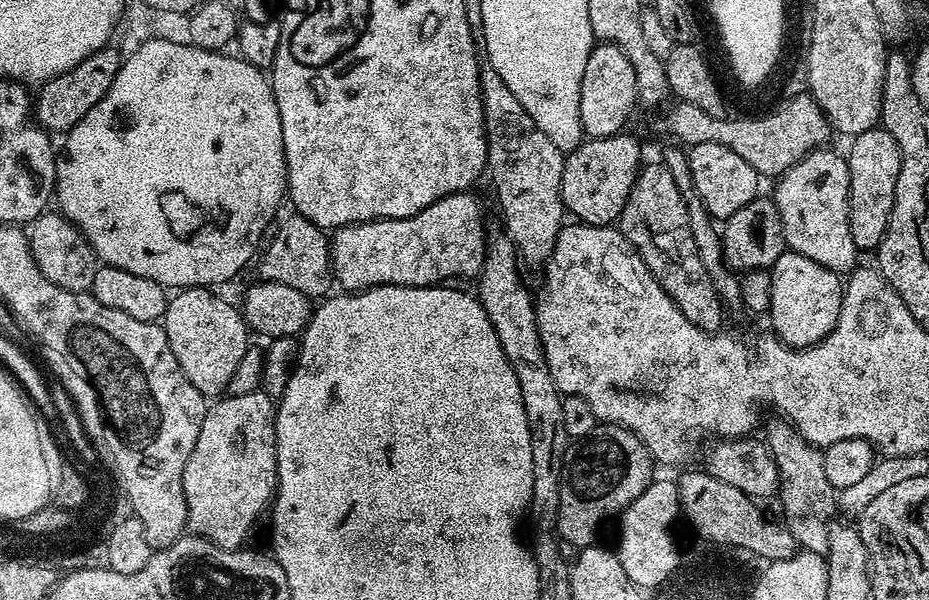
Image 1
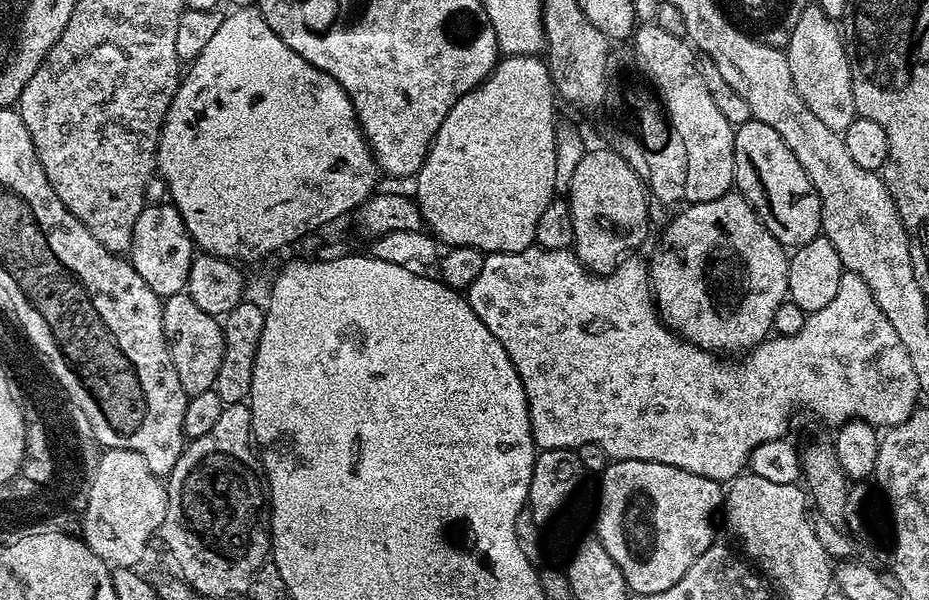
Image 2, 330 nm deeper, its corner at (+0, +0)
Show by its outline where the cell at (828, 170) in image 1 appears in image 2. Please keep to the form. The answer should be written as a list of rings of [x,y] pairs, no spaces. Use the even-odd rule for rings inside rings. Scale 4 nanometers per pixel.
[[[753,119],[739,125],[735,134],[734,184],[760,215],[766,230],[770,230],[770,234],[785,246],[799,246],[821,235],[820,199],[790,146],[786,146],[786,142],[778,138],[778,133],[766,126],[766,122]]]

